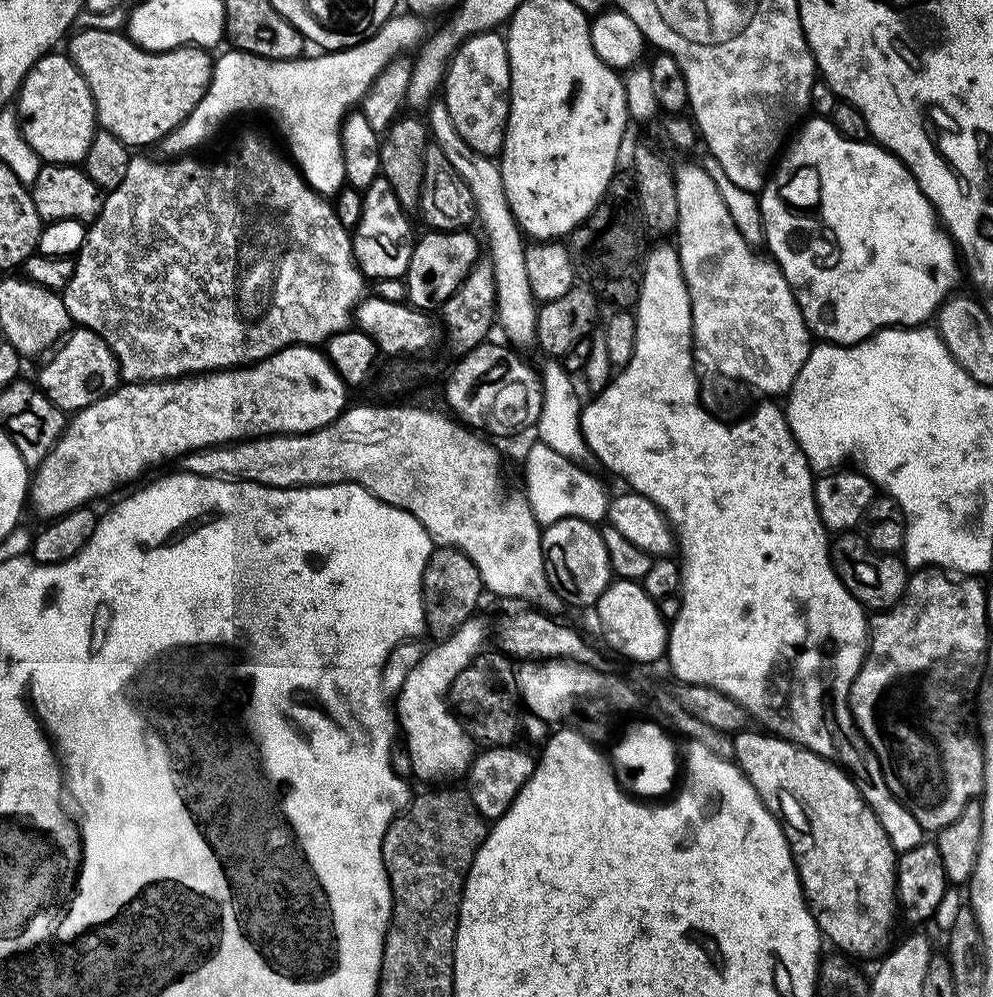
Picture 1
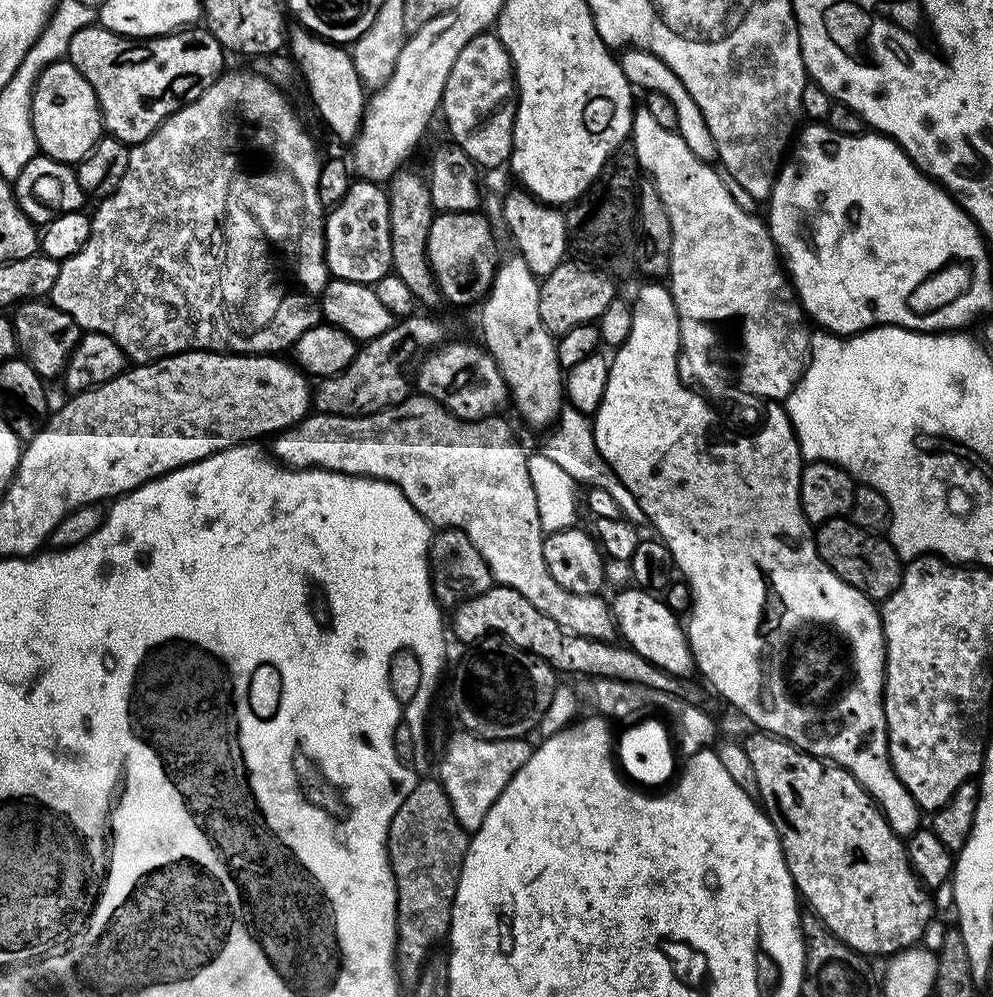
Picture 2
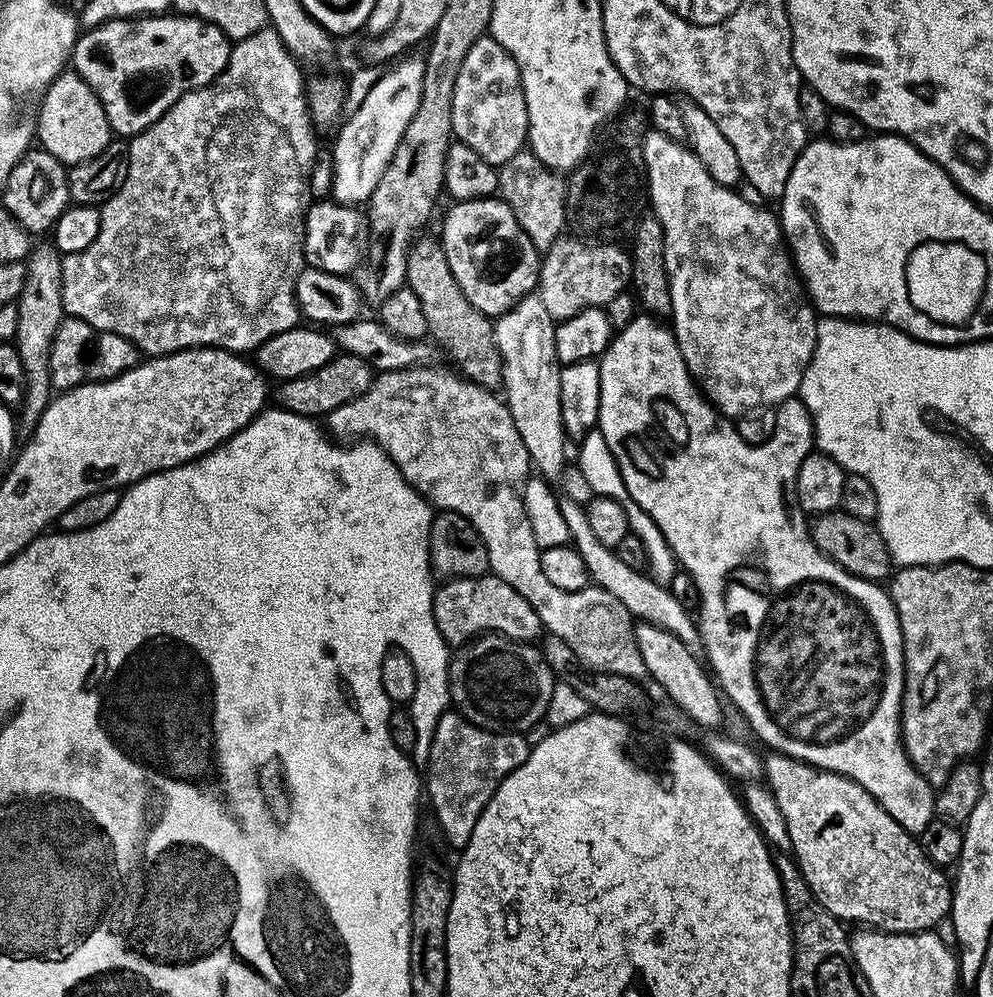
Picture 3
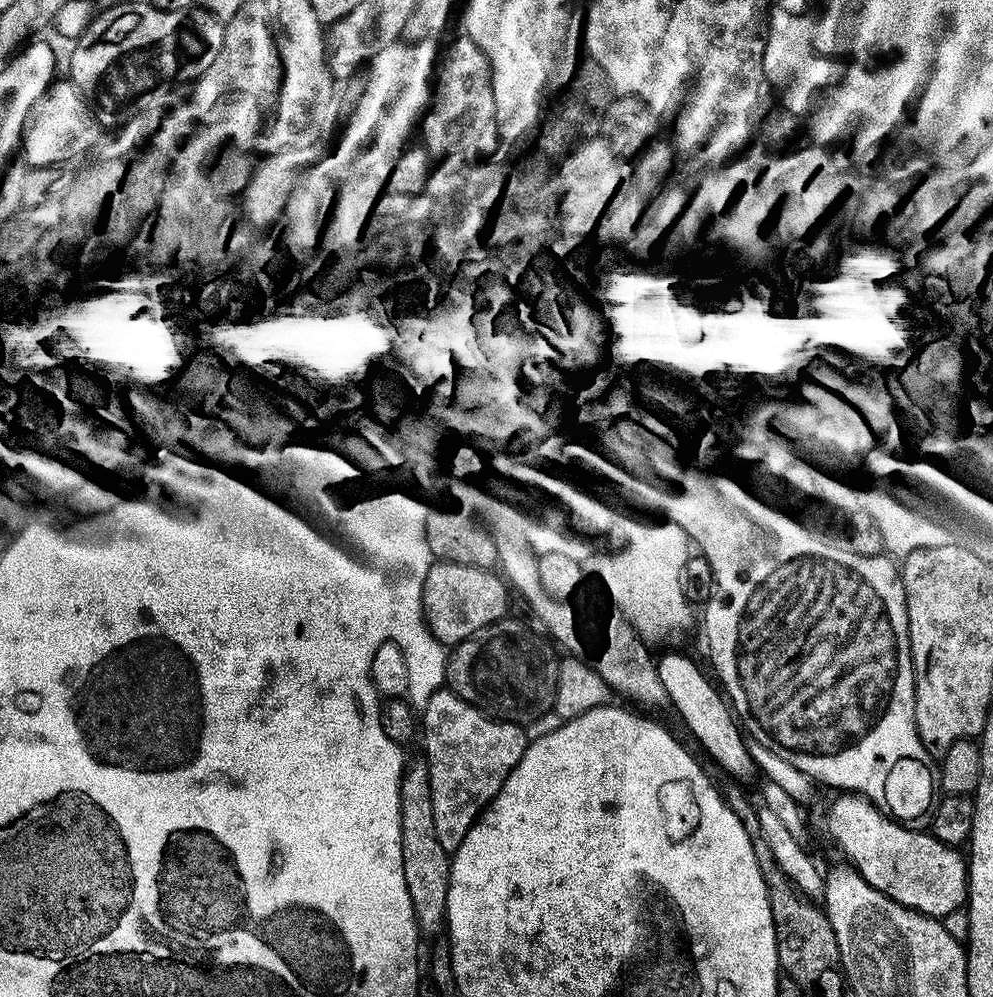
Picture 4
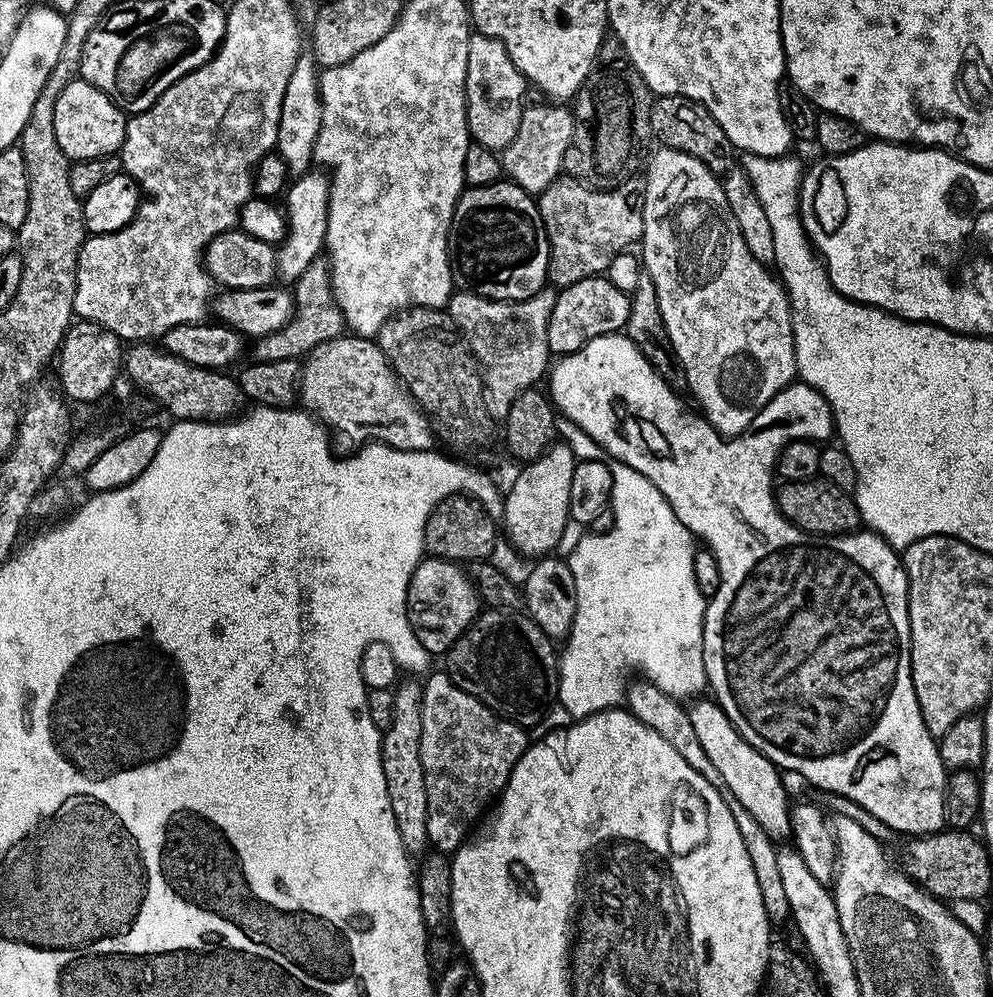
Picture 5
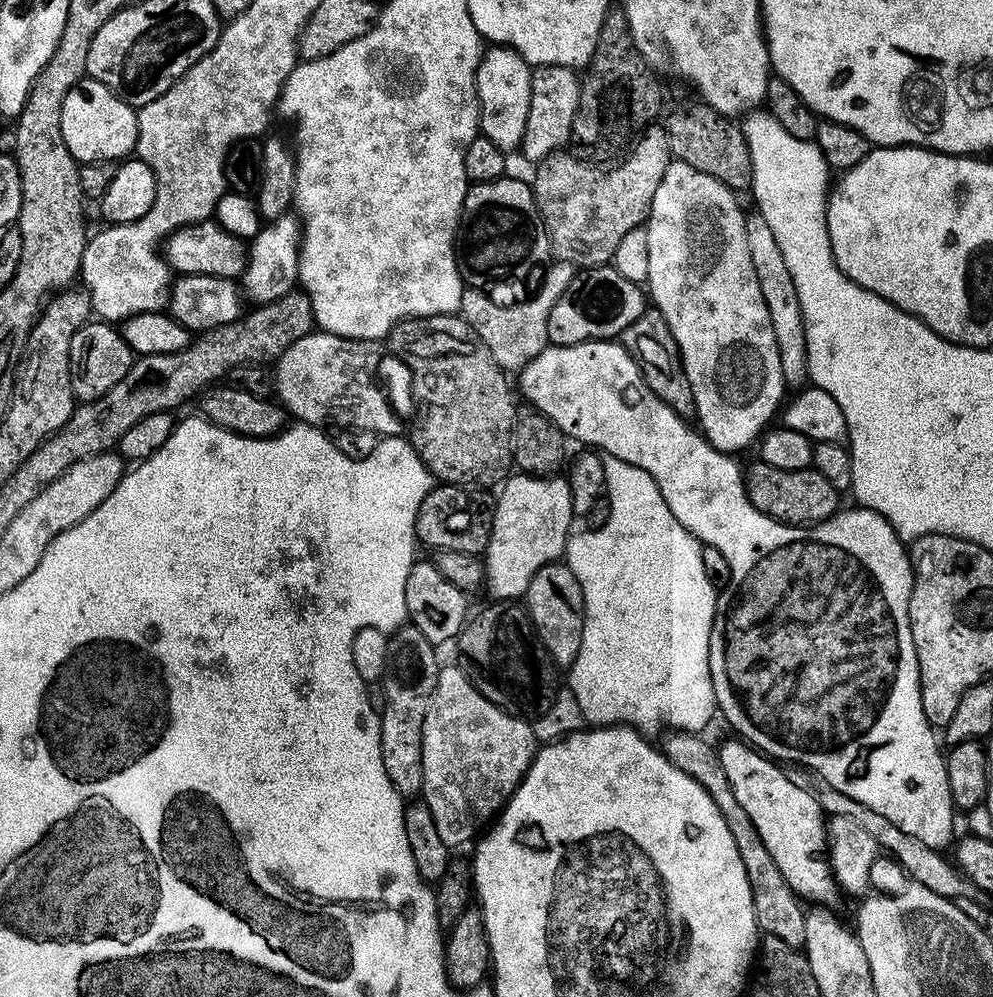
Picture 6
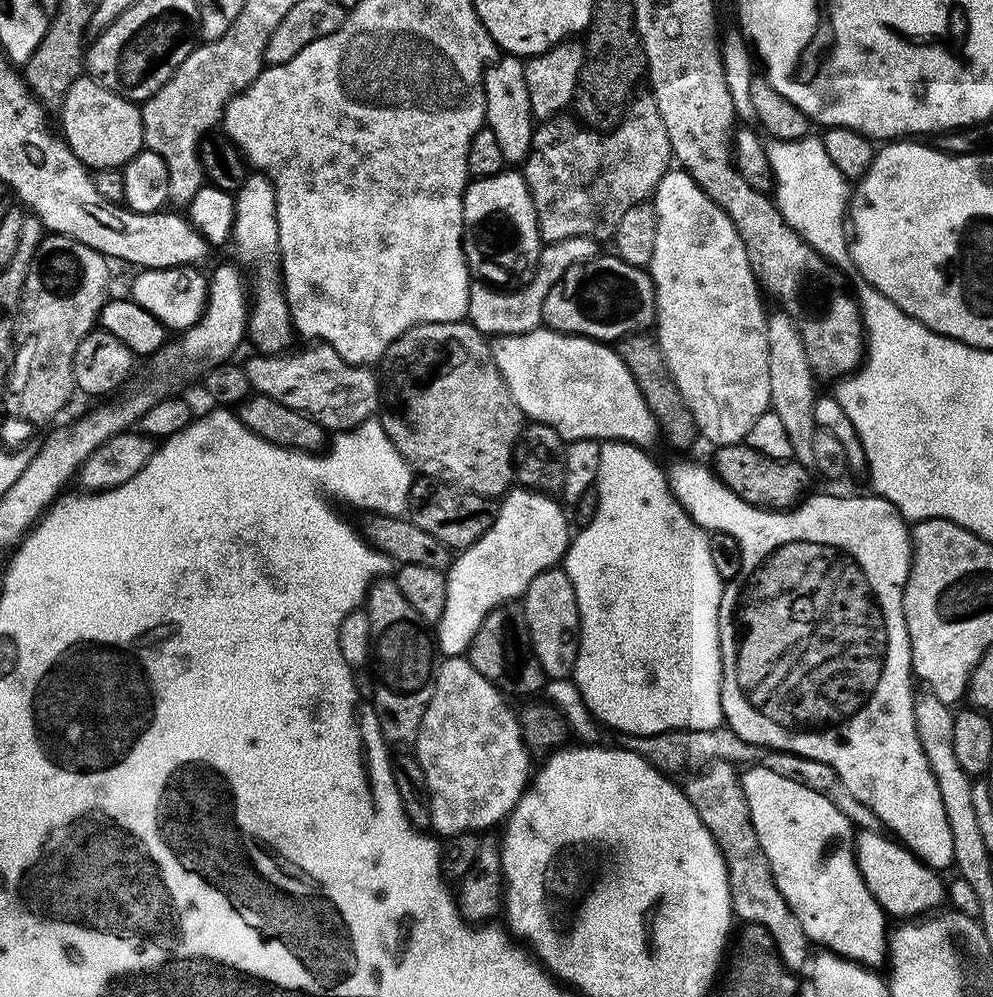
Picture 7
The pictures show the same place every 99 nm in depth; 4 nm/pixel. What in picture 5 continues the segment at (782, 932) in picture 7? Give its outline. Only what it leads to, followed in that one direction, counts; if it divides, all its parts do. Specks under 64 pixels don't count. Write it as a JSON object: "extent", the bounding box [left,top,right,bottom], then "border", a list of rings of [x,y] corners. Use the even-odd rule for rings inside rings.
{"extent":[626,678,790,924],"border":[[[640,678],[637,681],[637,684],[636,681],[629,683],[626,689],[627,711],[636,716],[638,722],[650,726],[656,733],[661,734],[662,738],[666,738],[674,750],[677,750],[678,754],[681,754],[682,758],[685,758],[686,762],[694,767],[694,770],[698,770],[718,790],[719,797],[726,803],[727,809],[734,817],[735,826],[738,827],[738,832],[742,836],[743,845],[746,847],[758,880],[758,888],[762,893],[762,904],[766,907],[769,923],[776,924],[784,920],[786,922],[790,916],[790,908],[777,865],[778,850],[776,846],[773,846],[775,844],[773,839],[766,834],[762,826],[758,825],[758,822],[754,821],[754,818],[751,818],[750,812],[742,806],[742,802],[739,802],[738,798],[731,793],[730,786],[723,781],[722,774],[711,764],[710,758],[707,757],[706,752],[699,745],[698,737],[695,736],[694,726],[690,723],[687,709],[684,706],[681,707],[679,705],[681,703],[675,697],[666,695],[648,680]]]}

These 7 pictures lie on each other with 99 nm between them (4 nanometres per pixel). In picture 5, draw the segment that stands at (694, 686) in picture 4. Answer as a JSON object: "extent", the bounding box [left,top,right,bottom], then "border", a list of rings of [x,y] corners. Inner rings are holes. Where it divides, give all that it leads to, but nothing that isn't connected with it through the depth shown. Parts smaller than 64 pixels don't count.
{"extent":[687,698,790,838],"border":[[[700,698],[693,707],[687,709],[691,725],[694,726],[695,736],[702,746],[711,764],[722,774],[723,781],[730,786],[730,791],[742,802],[742,806],[750,812],[758,825],[762,826],[771,838],[789,835],[789,809],[790,799],[784,784],[780,781],[781,773],[776,765],[772,764],[754,746],[746,743],[734,725],[728,721],[728,715],[720,709],[715,699]]]}

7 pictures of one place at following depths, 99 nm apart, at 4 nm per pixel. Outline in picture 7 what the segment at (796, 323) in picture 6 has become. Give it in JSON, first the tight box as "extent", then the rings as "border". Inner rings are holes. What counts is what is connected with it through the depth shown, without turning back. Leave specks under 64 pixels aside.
{"extent":[768,310,818,470],"border":[[[776,310],[776,313],[771,313],[768,316],[768,365],[770,366],[770,410],[774,414],[778,414],[778,419],[784,425],[790,443],[794,446],[792,454],[795,460],[802,467],[812,470],[814,469],[814,434],[818,430],[813,408],[818,397],[818,391],[812,385],[814,373],[808,365],[799,327],[780,310]]]}

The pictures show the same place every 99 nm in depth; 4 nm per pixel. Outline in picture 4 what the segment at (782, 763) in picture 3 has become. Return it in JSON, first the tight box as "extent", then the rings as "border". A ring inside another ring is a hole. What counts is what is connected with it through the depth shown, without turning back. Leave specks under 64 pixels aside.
{"extent":[828,794,968,918],"border":[[[840,794],[828,812],[828,828],[836,839],[836,844],[849,856],[851,867],[874,890],[886,894],[902,906],[920,912],[924,916],[945,918],[951,912],[965,907],[968,902],[968,861],[957,849],[949,844],[938,842],[938,838],[927,831],[915,832],[915,827],[905,826],[885,816],[871,800],[864,799],[859,794]]]}

